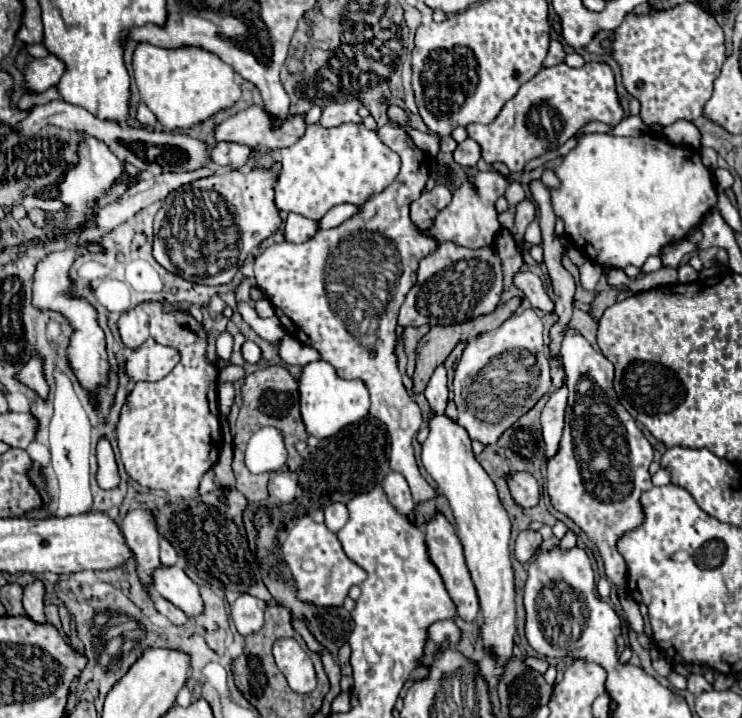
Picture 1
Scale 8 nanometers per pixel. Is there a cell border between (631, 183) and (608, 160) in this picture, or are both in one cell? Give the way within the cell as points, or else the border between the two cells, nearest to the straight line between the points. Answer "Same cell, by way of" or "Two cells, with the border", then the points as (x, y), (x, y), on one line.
Same cell, by way of (624, 168)

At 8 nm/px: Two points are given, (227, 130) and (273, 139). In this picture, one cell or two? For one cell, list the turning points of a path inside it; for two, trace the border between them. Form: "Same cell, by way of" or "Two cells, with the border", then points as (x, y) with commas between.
Same cell, by way of (250, 135)

